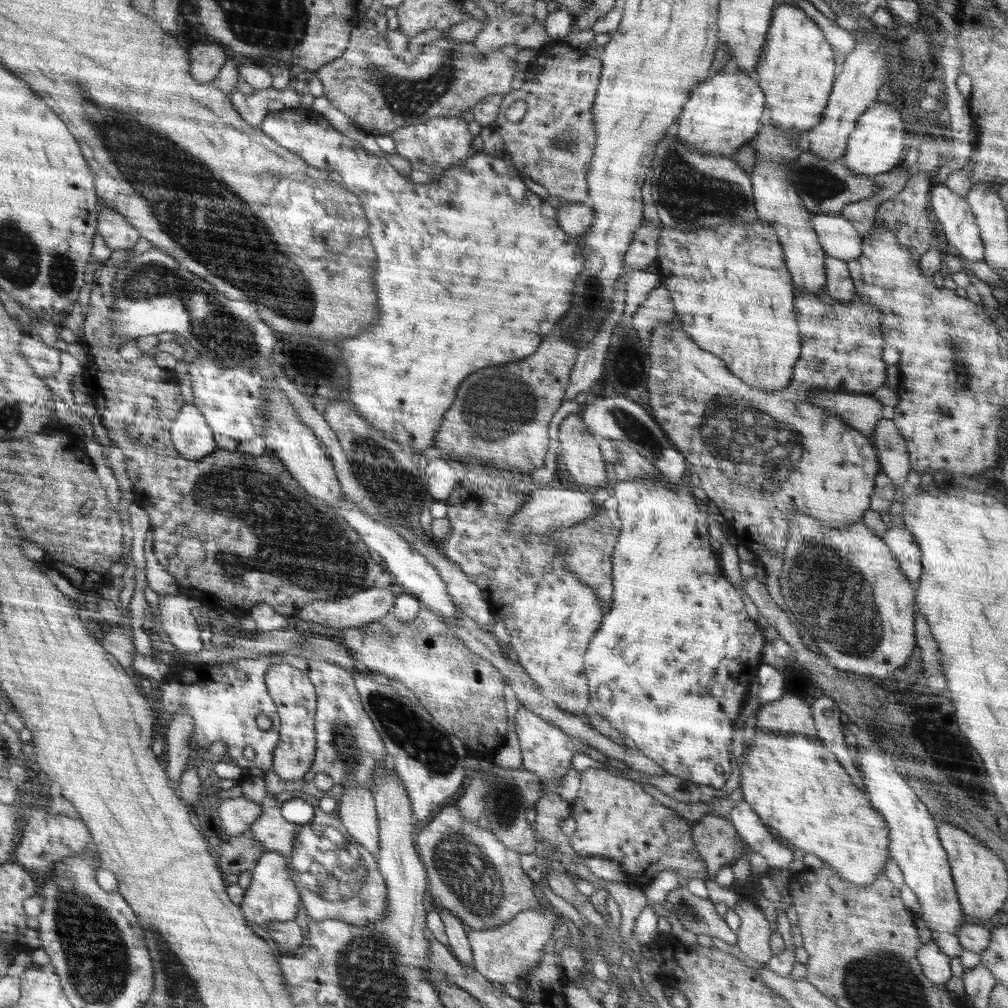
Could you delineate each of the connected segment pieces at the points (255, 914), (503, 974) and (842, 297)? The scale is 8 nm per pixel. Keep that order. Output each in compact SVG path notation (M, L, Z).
M266 851L258 859L253 868L252 880L248 890L245 891L245 899L242 901L242 912L245 912L246 920L252 920L260 927L272 921L292 920L298 912L301 896L294 886L294 875L288 874L285 856L279 852Z
M548 904L546 907L519 912L509 923L500 927L468 930L469 944L473 952L473 968L498 987L503 987L506 982L524 979L531 968L540 964L544 948L556 933L556 920L556 913Z
M826 255L824 259L826 271L826 292L840 302L848 302L855 294L855 286L851 279L847 261Z

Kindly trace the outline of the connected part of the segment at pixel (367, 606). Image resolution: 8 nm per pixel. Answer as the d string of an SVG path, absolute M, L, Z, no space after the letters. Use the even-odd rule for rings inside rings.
M396 586L367 588L365 591L354 593L342 600L317 600L313 603L305 604L297 612L297 620L302 622L314 622L332 628L352 628L366 625L369 622L377 621L384 617L394 604L394 599L399 592Z

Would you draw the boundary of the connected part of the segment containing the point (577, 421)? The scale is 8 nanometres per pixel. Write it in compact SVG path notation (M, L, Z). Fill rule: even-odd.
M569 414L559 424L561 460L572 478L582 487L599 486L603 491L607 481L605 461L599 448L599 438L584 424L579 414Z

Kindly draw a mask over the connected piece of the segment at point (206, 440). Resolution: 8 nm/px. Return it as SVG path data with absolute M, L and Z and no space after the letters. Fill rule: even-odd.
M185 403L168 427L174 449L185 460L198 461L217 448L213 429L194 403Z

